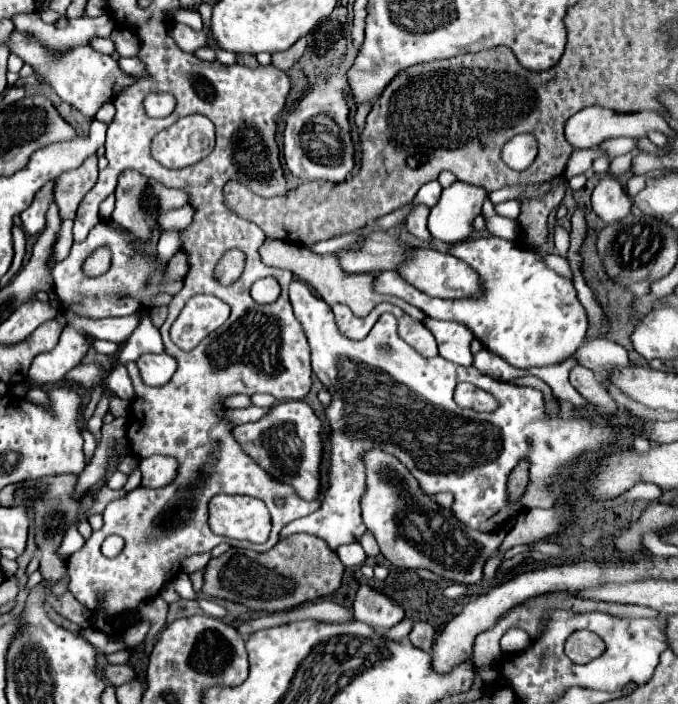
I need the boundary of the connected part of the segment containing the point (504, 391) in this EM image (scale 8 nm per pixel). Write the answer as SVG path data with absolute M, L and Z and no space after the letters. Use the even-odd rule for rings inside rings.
M294 279L290 283L290 301L294 307L294 315L302 323L310 349L312 349L312 369L332 395L332 403L330 407L326 407L326 417L332 427L332 435L330 435L332 449L330 449L330 467L328 467L328 489L322 493L322 507L316 513L296 519L290 525L286 525L280 533L282 537L292 535L292 533L310 533L324 539L332 551L336 551L344 543L360 541L360 537L366 533L366 525L362 523L362 517L360 517L360 497L366 487L364 465L360 461L360 455L372 447L380 447L382 451L388 451L394 457L398 457L400 463L404 463L408 471L418 479L426 495L436 495L444 491L452 493L454 495L452 513L458 517L458 521L462 521L470 529L480 529L480 531L490 533L498 529L500 525L504 525L514 513L522 509L552 507L558 493L562 491L562 485L556 479L562 465L578 459L582 453L600 451L604 445L624 443L626 437L634 435L634 431L626 427L612 429L608 425L596 425L592 421L586 421L574 411L570 403L560 403L560 413L556 417L550 417L544 411L542 393L534 387L520 387L520 385L496 381L488 375L482 375L474 367L462 367L462 365L450 363L442 359L440 355L432 359L422 357L398 335L396 331L398 323L394 315L390 313L382 315L362 341L352 341L352 339L346 339L338 331L332 309L328 307L324 299L316 299L310 285L302 283L300 279ZM380 345L390 345L390 351L382 353ZM462 381L468 381L476 387L486 387L486 391L490 391L500 401L500 407L492 413L476 413L472 409L458 407L452 395L454 395L454 387ZM524 457L530 461L530 485L528 485L526 495L516 505L510 505L506 501L506 481L508 481L510 471Z

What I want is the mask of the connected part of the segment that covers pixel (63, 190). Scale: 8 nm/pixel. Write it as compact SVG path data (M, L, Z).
M90 155L82 167L74 171L66 171L56 179L54 201L60 207L62 219L74 219L76 207L82 197L96 185L98 179L98 157Z

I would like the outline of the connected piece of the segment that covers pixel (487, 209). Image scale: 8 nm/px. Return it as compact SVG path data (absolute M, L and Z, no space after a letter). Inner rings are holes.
M486 197L486 203L482 207L482 217L486 221L486 231L494 237L502 237L502 239L508 239L508 241L516 241L518 239L518 221L516 219L506 219L506 217L500 217L496 211L494 211L494 205L490 201L489 197Z

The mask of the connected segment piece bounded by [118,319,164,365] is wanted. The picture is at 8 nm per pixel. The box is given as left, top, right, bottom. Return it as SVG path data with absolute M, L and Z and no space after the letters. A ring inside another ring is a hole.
M144 321L134 335L126 341L124 349L120 351L118 361L124 365L128 361L136 361L138 357L142 357L144 353L164 353L164 345L160 339L158 329L152 325L152 321Z

